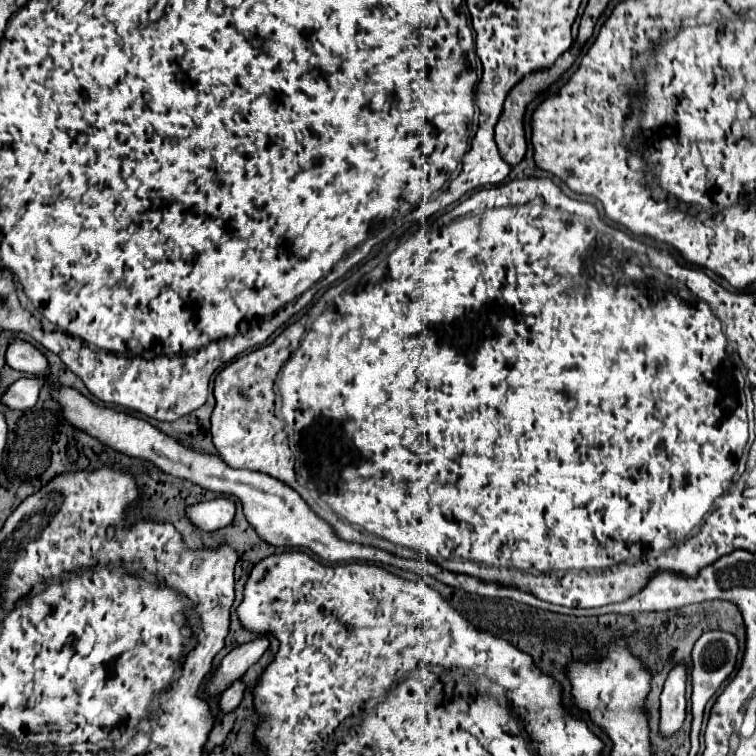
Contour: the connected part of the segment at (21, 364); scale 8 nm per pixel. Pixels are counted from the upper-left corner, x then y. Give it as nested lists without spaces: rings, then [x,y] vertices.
[[[20,339],[10,343],[10,347],[6,351],[6,361],[12,369],[28,373],[28,375],[36,375],[40,379],[46,379],[46,375],[50,373],[44,353]]]

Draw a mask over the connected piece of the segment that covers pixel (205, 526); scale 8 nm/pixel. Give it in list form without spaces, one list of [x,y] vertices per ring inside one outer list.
[[[220,497],[214,501],[190,505],[186,509],[186,519],[200,531],[218,531],[232,523],[234,511],[236,511],[234,503],[226,497]]]

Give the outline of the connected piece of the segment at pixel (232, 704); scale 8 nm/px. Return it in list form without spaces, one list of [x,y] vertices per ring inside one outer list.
[[[236,681],[228,691],[224,691],[220,695],[220,701],[218,701],[218,709],[222,713],[228,713],[232,709],[236,709],[242,701],[242,693],[244,693],[244,683],[242,681]]]

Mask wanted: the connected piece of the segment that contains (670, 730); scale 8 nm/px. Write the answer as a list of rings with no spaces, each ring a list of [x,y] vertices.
[[[674,667],[664,683],[664,691],[660,695],[660,735],[668,739],[676,731],[680,731],[686,715],[686,667]]]

